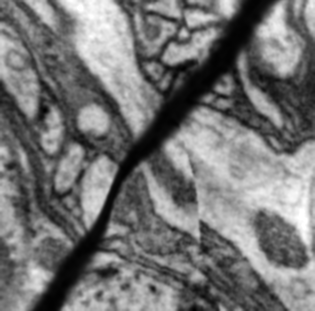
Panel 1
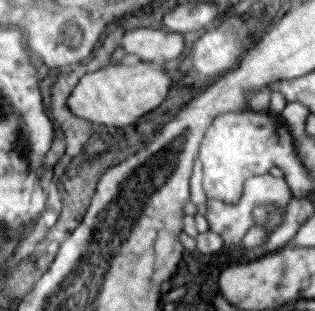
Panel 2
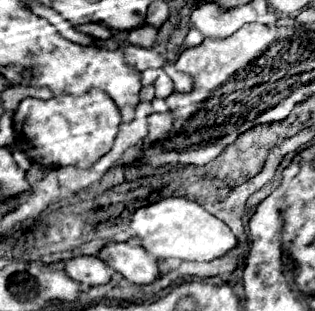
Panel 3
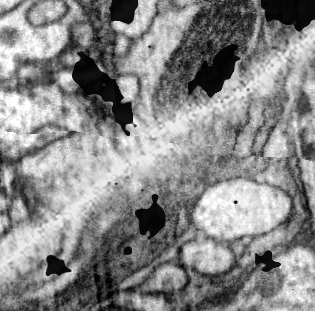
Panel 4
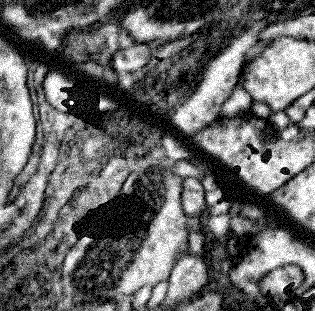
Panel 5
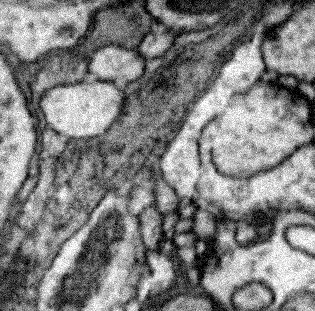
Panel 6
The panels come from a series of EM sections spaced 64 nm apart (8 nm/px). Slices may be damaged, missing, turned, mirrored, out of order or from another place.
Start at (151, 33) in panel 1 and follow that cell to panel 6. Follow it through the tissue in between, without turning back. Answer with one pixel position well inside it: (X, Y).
(314, 40)

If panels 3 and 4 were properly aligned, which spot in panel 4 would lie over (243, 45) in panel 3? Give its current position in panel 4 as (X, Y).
(167, 27)

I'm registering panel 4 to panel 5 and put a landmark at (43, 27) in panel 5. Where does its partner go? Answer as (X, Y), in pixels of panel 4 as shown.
(260, 307)

